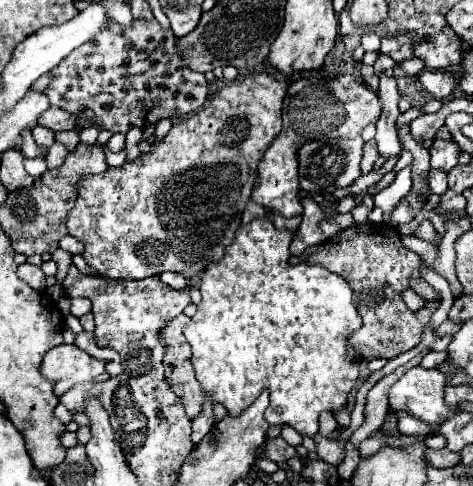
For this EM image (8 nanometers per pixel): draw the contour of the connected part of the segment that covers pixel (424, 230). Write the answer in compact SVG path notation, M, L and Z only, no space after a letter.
M424 220L424 222L418 226L418 230L414 232L414 236L420 238L420 240L428 240L428 242L438 240L438 232L434 230L434 226L432 226L430 220Z

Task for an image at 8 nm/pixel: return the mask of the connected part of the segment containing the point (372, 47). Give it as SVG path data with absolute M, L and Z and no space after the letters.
M366 30L362 36L362 48L366 52L378 52L380 50L380 38L372 30Z

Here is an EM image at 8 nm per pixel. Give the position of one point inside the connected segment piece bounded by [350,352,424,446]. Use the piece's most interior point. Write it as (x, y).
(377, 407)

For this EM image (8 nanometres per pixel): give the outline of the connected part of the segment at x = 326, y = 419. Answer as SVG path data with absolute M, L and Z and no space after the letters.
M322 412L320 414L320 430L324 430L324 436L328 436L330 432L334 432L336 430L336 420L334 420L334 416L330 414L330 412Z

